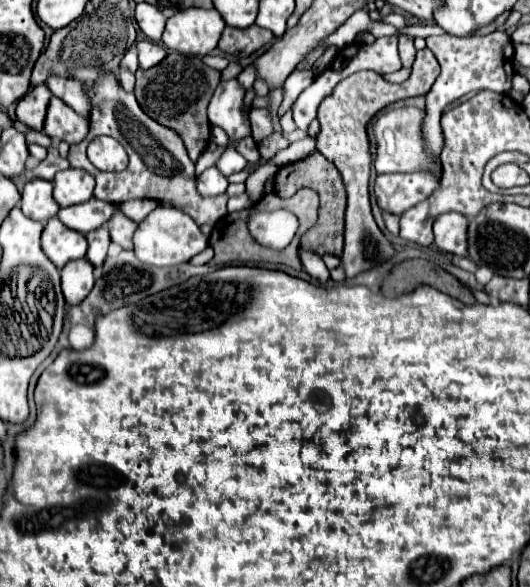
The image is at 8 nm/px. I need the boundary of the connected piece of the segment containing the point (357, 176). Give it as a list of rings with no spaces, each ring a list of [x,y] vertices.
[[[422,49],[416,53],[416,61],[412,66],[412,73],[404,83],[388,83],[374,71],[360,71],[344,81],[340,81],[334,91],[320,103],[318,109],[318,121],[322,125],[318,137],[316,137],[316,149],[330,159],[346,185],[348,193],[348,209],[346,209],[346,241],[344,241],[344,253],[342,253],[342,267],[346,271],[346,277],[354,277],[366,269],[370,269],[376,263],[382,263],[392,257],[394,249],[390,241],[382,235],[378,229],[372,211],[370,211],[370,195],[368,195],[368,177],[370,177],[370,141],[366,135],[366,123],[386,105],[406,99],[406,97],[416,97],[416,95],[426,95],[436,81],[440,73],[440,65],[436,57],[432,55],[430,49]]]

